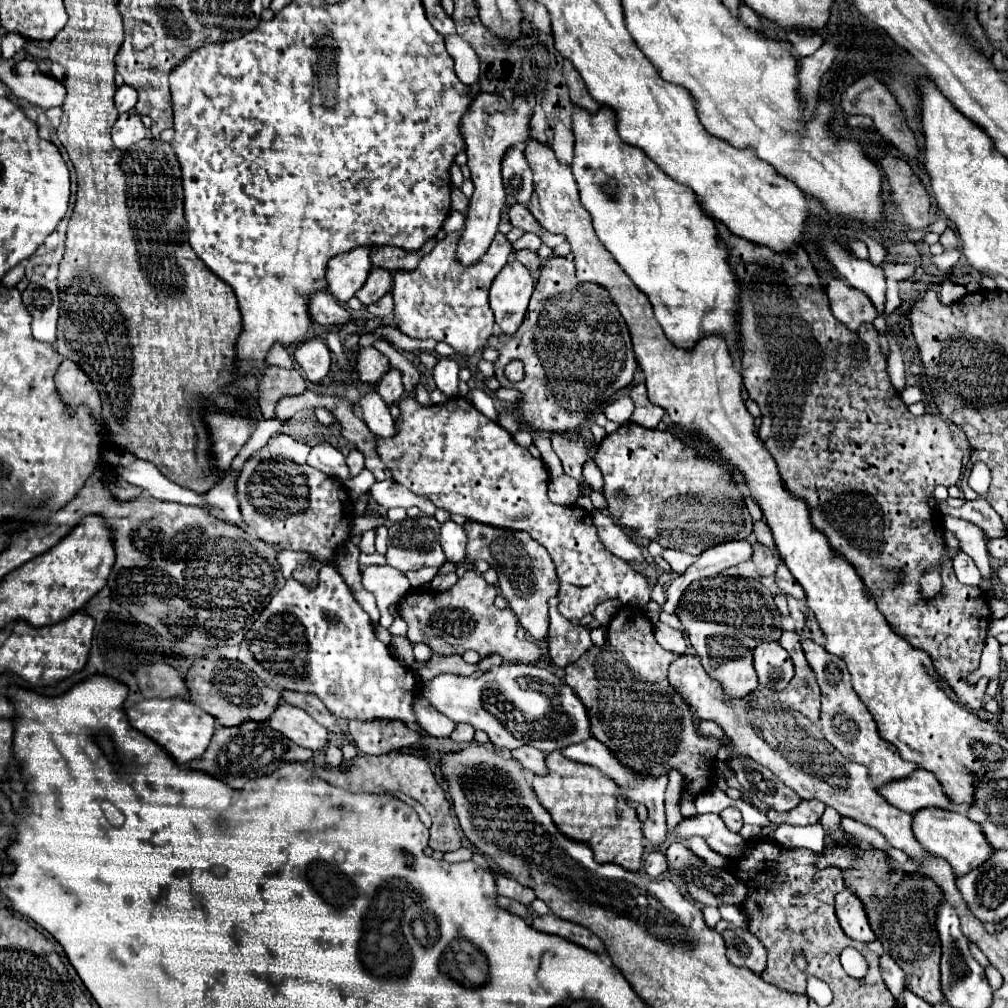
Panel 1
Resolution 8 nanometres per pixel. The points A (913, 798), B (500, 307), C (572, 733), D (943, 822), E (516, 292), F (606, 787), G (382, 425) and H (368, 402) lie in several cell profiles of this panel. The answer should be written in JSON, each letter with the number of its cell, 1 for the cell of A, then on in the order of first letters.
{"A":1,"B":2,"C":3,"D":4,"E":2,"F":5,"G":6,"H":6}

